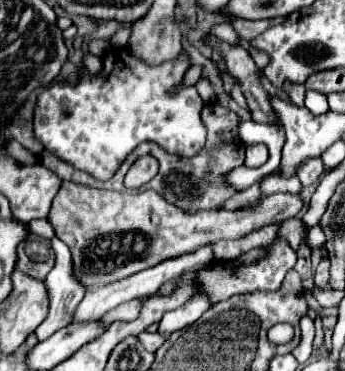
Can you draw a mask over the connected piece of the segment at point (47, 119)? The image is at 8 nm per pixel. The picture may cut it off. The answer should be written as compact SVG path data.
M129 51L109 53L97 77L91 77L89 73L85 73L79 79L77 87L67 83L57 83L39 95L37 109L35 109L35 123L33 123L35 137L43 141L45 149L55 151L65 161L73 163L73 167L89 171L101 181L109 179L117 171L119 163L127 157L127 153L135 149L141 141L157 141L169 153L175 153L175 155L187 155L187 157L197 155L199 149L205 145L205 135L207 135L199 117L199 111L203 107L201 97L195 87L187 87L187 95L181 95L181 93L167 95L167 91L173 85L181 83L183 73L187 69L189 69L189 63L185 53L181 53L179 59L167 61L159 67L145 65L143 61L135 59Z

